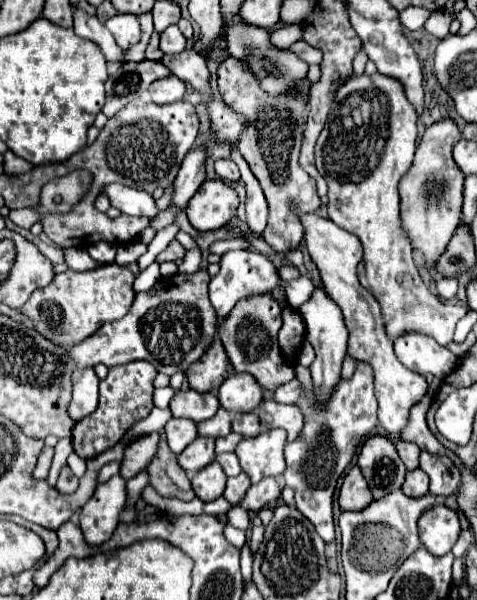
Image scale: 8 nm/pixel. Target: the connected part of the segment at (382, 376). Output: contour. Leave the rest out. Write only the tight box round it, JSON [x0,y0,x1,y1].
[297,212,427,432]

